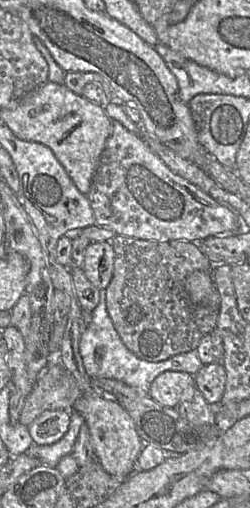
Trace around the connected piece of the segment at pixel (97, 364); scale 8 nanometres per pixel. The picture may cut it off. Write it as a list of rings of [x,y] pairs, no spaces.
[[[103,289],[100,290],[100,301],[81,336],[79,348],[85,371],[91,378],[117,379],[146,393],[149,393],[154,379],[165,371],[183,371],[194,376],[204,366],[197,350],[181,353],[159,362],[150,362],[137,357],[126,347],[114,327],[107,310],[106,290]]]

